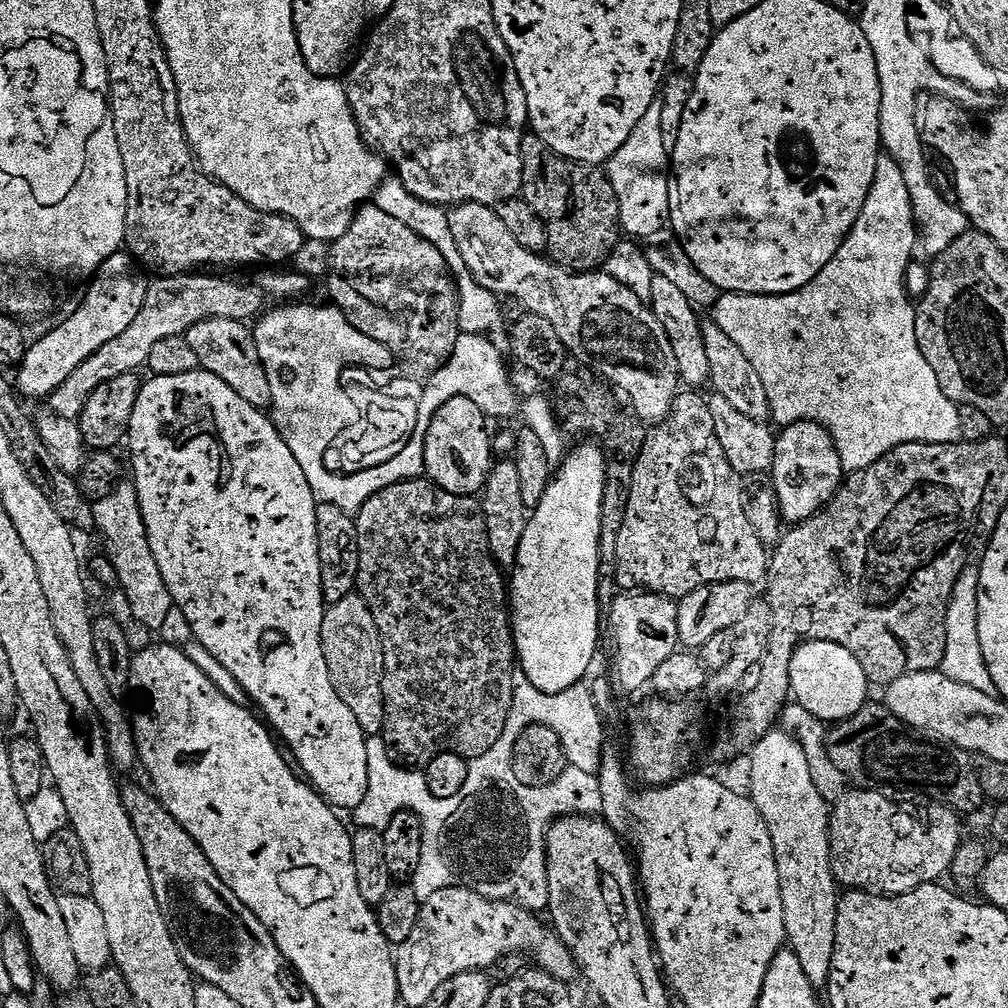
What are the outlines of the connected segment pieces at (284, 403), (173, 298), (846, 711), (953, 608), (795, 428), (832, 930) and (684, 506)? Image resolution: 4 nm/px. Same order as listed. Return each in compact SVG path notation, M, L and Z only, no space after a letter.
M392 178L388 184L386 207L390 214L394 214L394 218L398 218L398 222L402 222L402 226L410 226L414 234L438 246L442 258L446 258L448 271L456 281L459 297L461 336L451 352L451 358L427 380L420 425L417 425L414 434L410 434L411 443L403 451L398 454L391 452L386 462L379 462L378 466L371 467L363 474L334 474L327 466L330 452L343 453L346 438L352 436L352 428L356 428L356 436L360 436L357 427L362 423L362 418L357 413L354 400L346 395L344 371L347 368L369 368L374 374L393 371L394 363L388 347L374 342L374 338L366 338L362 330L350 326L350 322L335 306L311 308L308 302L300 302L295 306L276 306L273 312L265 311L254 324L258 358L262 358L266 378L270 378L272 423L276 425L286 446L290 446L290 454L298 458L298 466L302 466L302 474L306 474L306 482L310 482L310 490L317 501L333 504L353 514L359 512L371 496L386 490L386 486L394 486L403 480L415 480L426 474L426 434L429 433L434 414L452 398L470 398L470 402L478 406L490 420L515 417L520 408L520 398L516 396L506 364L494 346L502 348L507 345L506 320L504 324L501 301L470 274L470 266L466 266L462 253L454 243L454 234L450 234L448 212L441 205L427 204L414 198L414 194L407 192L398 178Z
M185 274L153 279L149 283L146 302L142 302L142 311L138 313L138 318L134 318L133 324L123 334L118 334L118 338L106 342L106 346L102 346L102 350L98 350L90 358L86 358L86 362L82 362L82 366L78 366L78 370L74 370L74 374L70 374L70 378L66 378L66 382L62 382L62 386L56 388L50 397L51 411L57 416L64 416L67 420L76 420L82 414L90 394L94 394L94 390L98 390L98 386L102 386L102 382L110 382L110 378L118 378L131 372L139 373L147 365L150 353L154 351L154 346L158 342L164 341L165 338L183 336L191 328L198 326L198 322L207 320L252 322L265 311L266 297L253 283L239 284L236 280L223 280L220 276L223 275Z
M811 640L809 644L801 644L790 662L790 686L795 703L825 722L848 720L870 700L870 681L858 658L834 642Z
M979 567L964 568L958 582L954 582L954 594L946 610L946 654L942 658L939 671L954 682L962 682L962 686L974 686L974 690L982 690L982 694L996 696L994 678L990 678L990 670L986 670L986 658L982 658L982 646L978 638L979 589Z
M803 420L787 425L779 433L770 475L778 494L780 514L789 525L795 526L815 516L824 505L832 501L846 473L838 458L834 438L830 438L822 426Z
M783 730L767 732L753 746L750 759L750 798L770 830L770 842L774 842L786 944L798 954L806 978L810 978L816 989L824 990L832 969L838 918L838 885L832 873L828 829L830 804L818 794L818 786L814 786L814 778L810 778L810 762L806 762L802 746L790 733Z
M684 390L672 403L668 417L659 421L649 436L643 437L644 445L638 454L638 462L634 466L634 478L630 486L630 502L626 506L626 522L622 522L622 530L618 534L616 543L616 582L624 590L643 590L657 592L659 596L679 598L698 590L702 586L710 586L718 582L746 582L753 586L763 585L768 578L769 549L760 541L758 534L750 526L746 514L742 511L741 477L726 462L726 454L722 454L722 442L718 442L718 434L714 434L714 417L710 415L710 406L707 399L696 390Z

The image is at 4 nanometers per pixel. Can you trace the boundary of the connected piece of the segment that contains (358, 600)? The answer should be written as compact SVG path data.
M358 594L325 607L322 618L322 654L326 654L330 682L334 682L338 698L342 698L342 702L346 702L348 709L354 713L354 719L358 726L362 726L365 736L380 736L384 731L384 640L374 622L374 614L370 614L370 606L366 606L366 602Z

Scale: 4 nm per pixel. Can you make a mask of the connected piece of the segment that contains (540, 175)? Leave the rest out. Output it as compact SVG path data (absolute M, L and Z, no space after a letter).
M534 134L522 138L522 158L522 199L546 226L547 255L552 263L570 272L603 269L616 244L622 240L618 194L614 194L607 171L595 164L562 158Z

